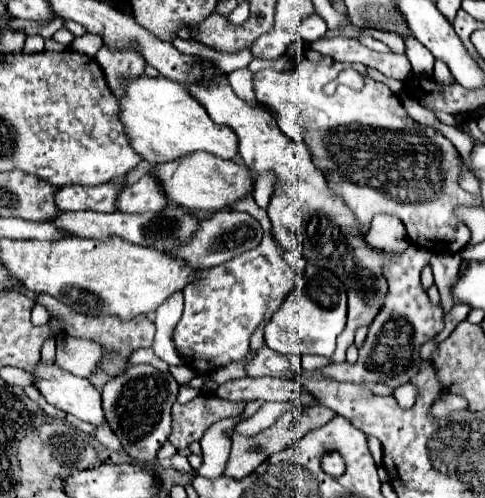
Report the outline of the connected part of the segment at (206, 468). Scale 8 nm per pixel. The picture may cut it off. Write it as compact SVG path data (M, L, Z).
M241 414L223 418L207 428L207 432L201 438L203 448L203 464L197 470L199 476L207 478L219 478L223 474L223 468L227 464L227 452L231 450L231 440L227 440L227 430L233 430L241 422Z

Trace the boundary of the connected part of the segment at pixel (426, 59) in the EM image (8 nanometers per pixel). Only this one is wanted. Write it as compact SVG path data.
M413 36L405 38L405 44L407 44L407 58L411 62L411 68L415 72L415 76L433 76L433 54Z

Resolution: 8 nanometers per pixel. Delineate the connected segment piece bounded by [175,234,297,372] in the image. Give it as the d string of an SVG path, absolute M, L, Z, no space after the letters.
M265 234L261 244L253 248L251 252L245 252L227 264L219 264L211 270L201 272L201 278L195 284L189 284L185 294L185 312L175 328L175 344L179 354L185 358L185 364L199 372L213 372L229 362L239 362L249 352L249 338L255 332L257 324L263 322L267 316L273 316L273 312L279 310L285 294L293 290L295 284L295 272L293 268L283 260L279 254L275 242Z

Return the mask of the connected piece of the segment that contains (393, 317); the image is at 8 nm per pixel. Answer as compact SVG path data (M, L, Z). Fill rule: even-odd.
M411 244L407 250L399 254L397 260L385 264L383 274L389 284L389 296L379 312L379 316L369 326L369 336L365 344L359 350L359 360L355 364L329 364L325 368L319 368L317 372L333 378L337 382L357 382L357 384L387 384L391 388L397 388L401 384L407 384L419 370L421 358L419 348L423 342L427 342L439 328L443 328L443 310L441 302L435 306L431 304L427 292L421 288L419 276L421 270L429 264L431 252L427 248Z

